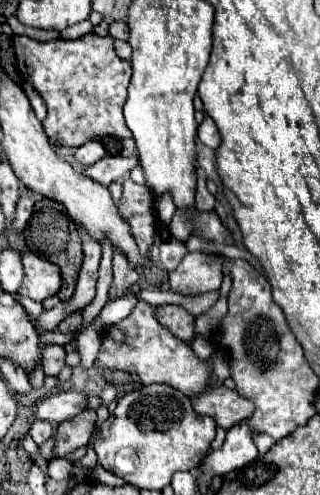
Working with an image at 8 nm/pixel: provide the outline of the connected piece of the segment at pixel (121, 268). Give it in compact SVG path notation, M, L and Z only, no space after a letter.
M113 253L113 281L109 287L109 295L107 301L115 301L119 297L123 297L127 291L131 291L131 287L139 281L139 273L129 269L127 259L121 253Z

